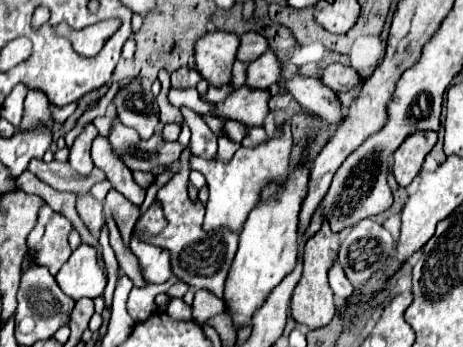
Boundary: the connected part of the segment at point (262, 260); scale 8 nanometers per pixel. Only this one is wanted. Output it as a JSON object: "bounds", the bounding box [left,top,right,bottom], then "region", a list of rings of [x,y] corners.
{"bounds":[224,162,308,328],"region":[[[308,162],[300,168],[292,168],[286,184],[282,188],[268,188],[264,192],[262,202],[250,212],[248,220],[244,222],[244,228],[240,232],[238,252],[230,266],[226,288],[224,288],[224,302],[226,312],[230,314],[234,328],[242,328],[248,324],[248,318],[260,308],[260,302],[268,296],[268,290],[274,290],[282,282],[284,276],[288,276],[298,258],[298,212],[300,202],[306,196],[306,184],[308,184]]]}

